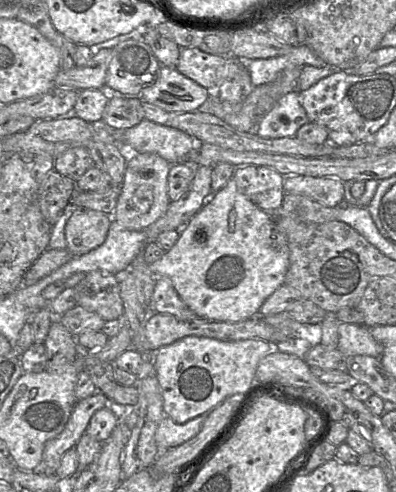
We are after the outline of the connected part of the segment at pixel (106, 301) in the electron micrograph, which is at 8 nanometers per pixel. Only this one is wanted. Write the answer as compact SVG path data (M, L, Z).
M92 271L75 287L77 305L97 313L103 320L121 319L124 306L115 275Z

